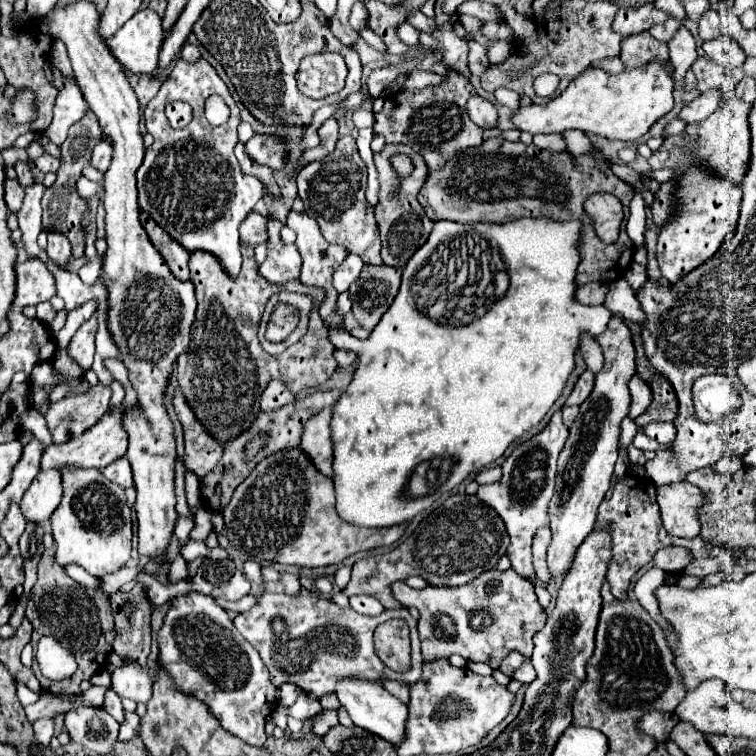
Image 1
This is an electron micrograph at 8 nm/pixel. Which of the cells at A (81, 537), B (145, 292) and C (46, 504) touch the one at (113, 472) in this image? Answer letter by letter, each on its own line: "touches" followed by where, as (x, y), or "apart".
A: touches (111, 480)
B: touches (130, 468)
C: apart

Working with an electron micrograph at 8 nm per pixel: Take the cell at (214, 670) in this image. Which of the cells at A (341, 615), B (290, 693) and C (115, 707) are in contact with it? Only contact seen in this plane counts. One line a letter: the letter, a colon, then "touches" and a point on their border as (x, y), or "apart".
A: touches (258, 653)
B: touches (277, 696)
C: apart

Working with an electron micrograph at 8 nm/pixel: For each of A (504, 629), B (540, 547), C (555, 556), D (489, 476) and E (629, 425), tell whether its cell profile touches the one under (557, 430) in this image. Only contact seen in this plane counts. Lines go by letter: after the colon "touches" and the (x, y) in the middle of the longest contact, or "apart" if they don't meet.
A: touches (520, 574)
B: touches (531, 547)
C: touches (555, 477)
D: touches (495, 480)
E: apart

